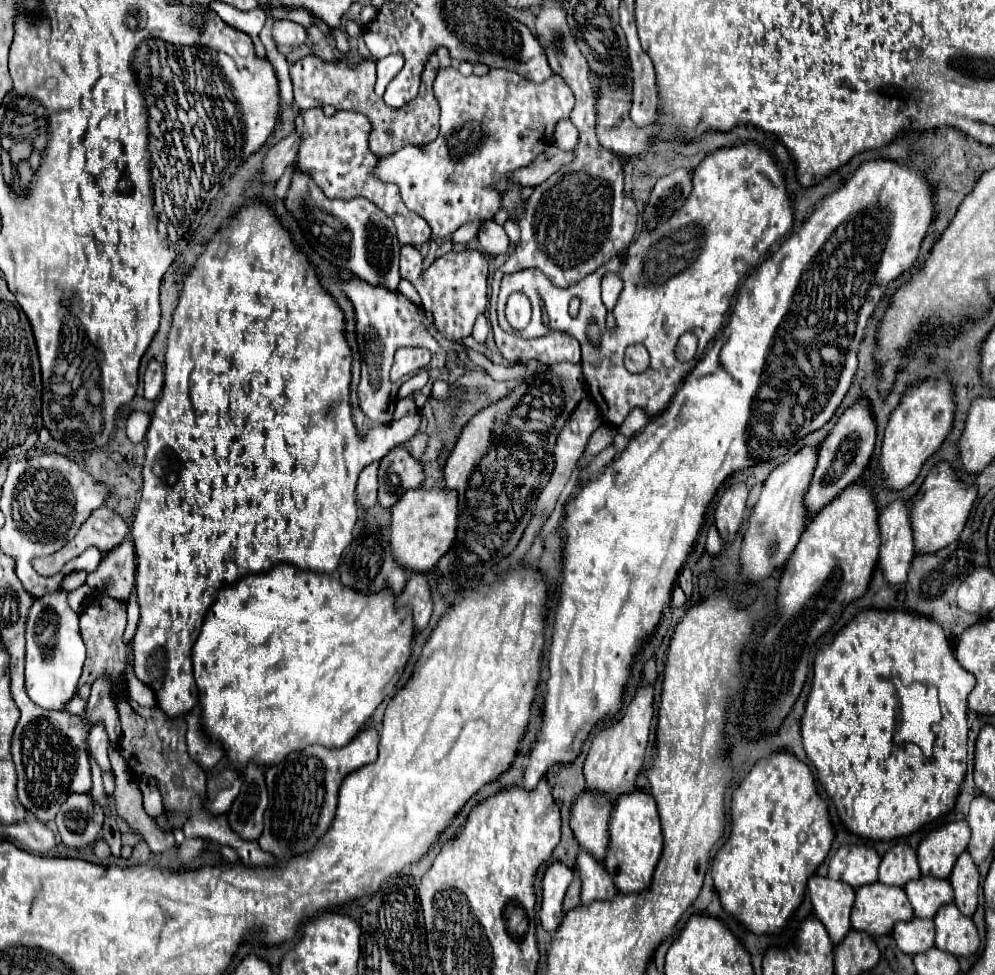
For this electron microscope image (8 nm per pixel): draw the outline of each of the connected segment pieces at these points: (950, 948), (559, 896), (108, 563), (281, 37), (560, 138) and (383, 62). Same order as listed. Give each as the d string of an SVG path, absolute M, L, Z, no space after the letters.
M945 904L935 914L937 938L935 946L939 950L951 952L953 956L971 956L979 948L979 934L973 920L957 910L957 906Z
M563 862L549 864L543 878L541 878L539 918L541 918L543 928L549 934L553 934L557 930L557 926L561 924L561 918L563 918L561 902L563 902L563 896L569 888L571 880L573 880L573 870L569 866L565 866Z
M123 540L117 548L103 554L95 572L87 576L87 584L95 588L105 588L113 598L129 600L129 594L135 586L137 564L133 544Z
M277 20L273 28L273 38L279 46L299 46L307 40L307 30L291 20Z
M561 120L557 124L557 130L555 130L555 136L553 136L553 144L561 150L575 150L579 142L579 132L577 128L573 126L571 120Z
M391 54L391 56L377 60L377 82L375 82L377 96L383 96L391 78L401 70L401 62L403 62L403 58L397 56L397 54Z

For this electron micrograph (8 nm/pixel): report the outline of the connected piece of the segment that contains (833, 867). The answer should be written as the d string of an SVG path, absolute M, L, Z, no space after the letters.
M845 844L835 852L835 856L829 862L829 878L847 882L853 888L873 884L877 882L879 862L881 858L875 852L875 848Z

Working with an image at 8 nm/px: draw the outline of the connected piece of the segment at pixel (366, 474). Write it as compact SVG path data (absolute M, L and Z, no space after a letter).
M379 462L367 464L357 480L357 504L363 506L365 510L377 504L377 468Z

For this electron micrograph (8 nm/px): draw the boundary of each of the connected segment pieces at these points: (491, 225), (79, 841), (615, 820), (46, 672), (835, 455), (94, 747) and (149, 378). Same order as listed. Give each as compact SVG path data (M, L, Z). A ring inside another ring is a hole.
M493 220L483 222L483 228L479 228L479 242L483 246L483 250L491 256L499 256L505 254L509 248L509 236L505 230L499 230L497 224Z
M73 794L55 816L59 836L67 848L85 848L95 844L103 826L103 808L89 794Z
M641 790L621 794L611 808L609 846L605 854L605 870L613 878L617 890L625 894L645 890L651 884L653 868L661 856L661 848L663 848L663 836L653 796Z
M59 588L55 592L47 592L41 598L35 598L27 618L27 660L25 660L25 686L29 698L47 710L61 710L65 702L75 696L77 680L81 676L81 668L85 662L85 642L79 634L79 616L71 610L67 602L69 592ZM49 616L55 616L55 640L51 648L45 648L37 640L37 626L45 626Z
M869 398L857 400L851 408L843 412L835 428L829 432L829 436L821 442L821 458L817 462L817 470L813 474L813 486L809 488L809 494L805 496L805 506L809 510L809 516L815 516L823 506L827 506L845 486L855 482L865 466L869 464L869 458L875 448L877 438L877 426L873 412L869 410L871 402Z
M95 724L91 728L91 734L89 734L89 750L91 750L91 756L95 758L95 762L99 764L99 768L111 776L113 774L113 768L111 768L111 762L109 762L109 756L107 756L107 732L103 728L103 724Z
M151 360L145 372L145 398L147 400L157 400L161 388L163 388L163 366L157 360Z

